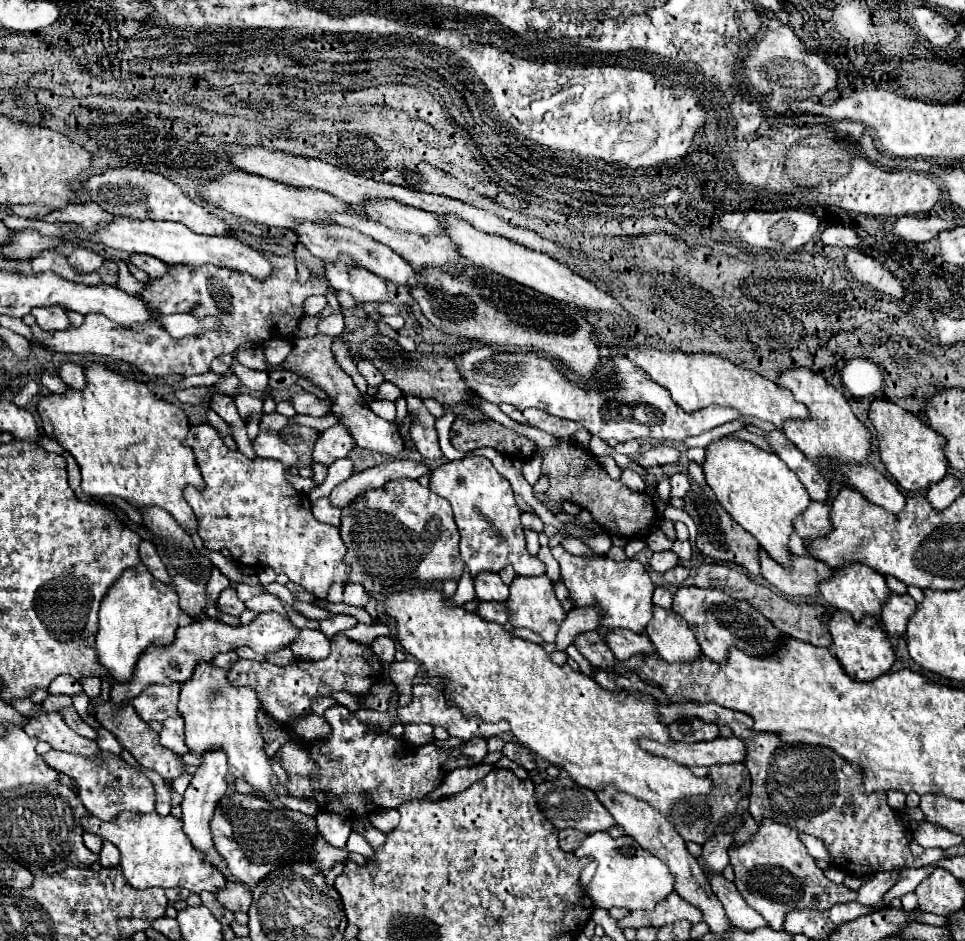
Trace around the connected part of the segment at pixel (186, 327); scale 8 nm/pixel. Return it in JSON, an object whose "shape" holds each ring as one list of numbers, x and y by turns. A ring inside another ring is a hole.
{"shape":[[170,314,170,316,162,316,160,320,174,338,184,338,184,336,208,330,208,328,216,328,216,320,212,318,196,320,194,316,188,316,188,314]]}

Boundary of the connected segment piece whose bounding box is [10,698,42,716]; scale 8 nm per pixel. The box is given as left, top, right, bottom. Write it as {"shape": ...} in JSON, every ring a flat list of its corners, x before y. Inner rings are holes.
{"shape":[[22,698,22,700,12,700,10,702,10,706,12,708,16,708,22,716,26,716,26,714,32,714,34,710,38,710,38,708,42,708,40,704,34,704,30,698]]}

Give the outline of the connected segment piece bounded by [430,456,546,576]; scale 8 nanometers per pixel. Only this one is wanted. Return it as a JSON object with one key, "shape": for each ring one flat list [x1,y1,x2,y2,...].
{"shape":[[466,456,464,460,446,462,434,468,430,474,430,490,446,498,452,506,460,530,460,554,472,576,482,570,498,572,508,564,516,566,520,576,540,576,546,572,546,566,536,556,528,556,524,526,520,524,520,510,510,482,498,474,488,458]]}

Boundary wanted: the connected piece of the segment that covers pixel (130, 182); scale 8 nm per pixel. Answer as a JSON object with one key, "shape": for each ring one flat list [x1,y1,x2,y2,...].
{"shape":[[116,168,116,170,106,170,104,174,90,176,80,184,92,202,96,202,104,212,110,212,114,216,130,216,138,220,172,220,172,222,182,222,196,234,210,234,210,236,224,236,230,232,228,224,218,220,214,214,204,210,200,204,194,204,188,196,182,194,182,190,172,184,168,178,154,174,154,172,144,172,144,170,134,170,134,168]]}

